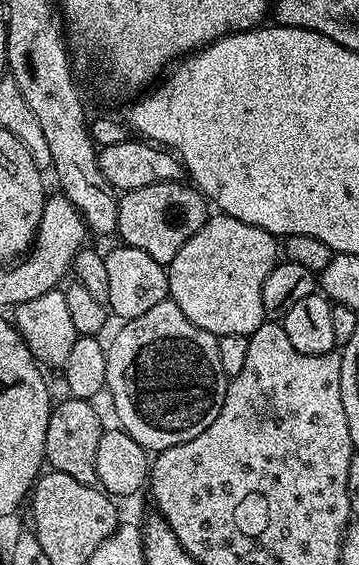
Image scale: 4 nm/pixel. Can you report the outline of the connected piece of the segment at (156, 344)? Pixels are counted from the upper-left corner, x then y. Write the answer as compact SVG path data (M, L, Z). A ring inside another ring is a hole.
M172 298L159 302L159 306L151 306L147 314L139 314L139 318L126 320L120 326L122 328L114 334L113 341L108 341L105 349L105 387L108 395L113 395L116 423L128 436L135 438L139 446L153 454L191 442L191 438L203 434L203 430L219 418L227 387L223 362L219 362L218 337L191 323Z

